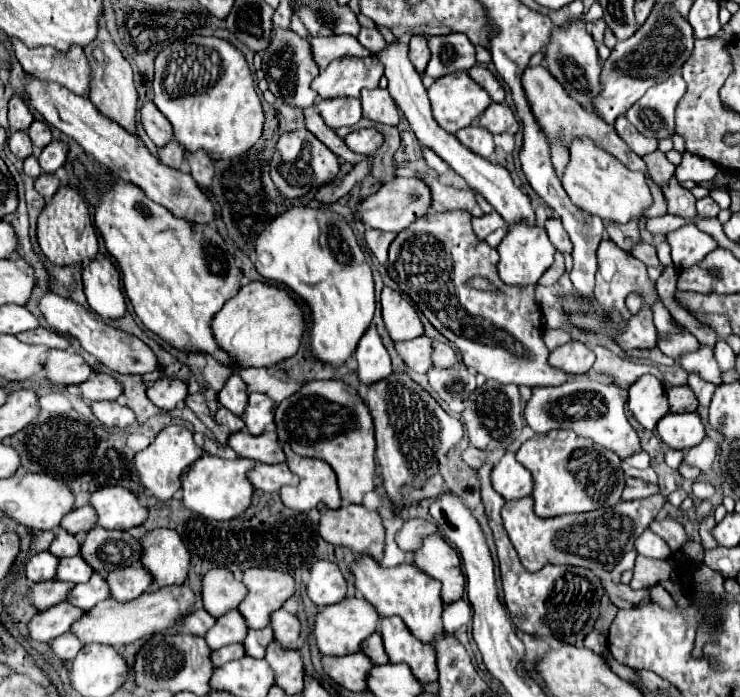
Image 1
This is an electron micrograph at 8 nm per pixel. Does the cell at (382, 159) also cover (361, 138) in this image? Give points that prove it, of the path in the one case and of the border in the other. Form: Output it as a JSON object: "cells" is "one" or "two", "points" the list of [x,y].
{"cells":"two","points":[[370,159],[371,156],[378,149],[380,149],[380,147],[382,147],[385,141],[384,136],[378,131]]}

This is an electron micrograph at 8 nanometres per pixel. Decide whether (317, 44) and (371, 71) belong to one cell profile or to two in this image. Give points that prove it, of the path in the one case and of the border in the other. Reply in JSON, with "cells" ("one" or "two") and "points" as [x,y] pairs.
{"cells":"two","points":[[319,70],[328,67],[328,65],[330,65],[332,61],[335,61],[336,59],[347,58],[347,56],[361,58],[375,56]]}

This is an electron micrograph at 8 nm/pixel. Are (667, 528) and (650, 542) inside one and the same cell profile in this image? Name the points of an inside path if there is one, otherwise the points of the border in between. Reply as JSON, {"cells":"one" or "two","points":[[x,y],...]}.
{"cells":"two","points":[[649,528],[666,541],[675,556]]}

